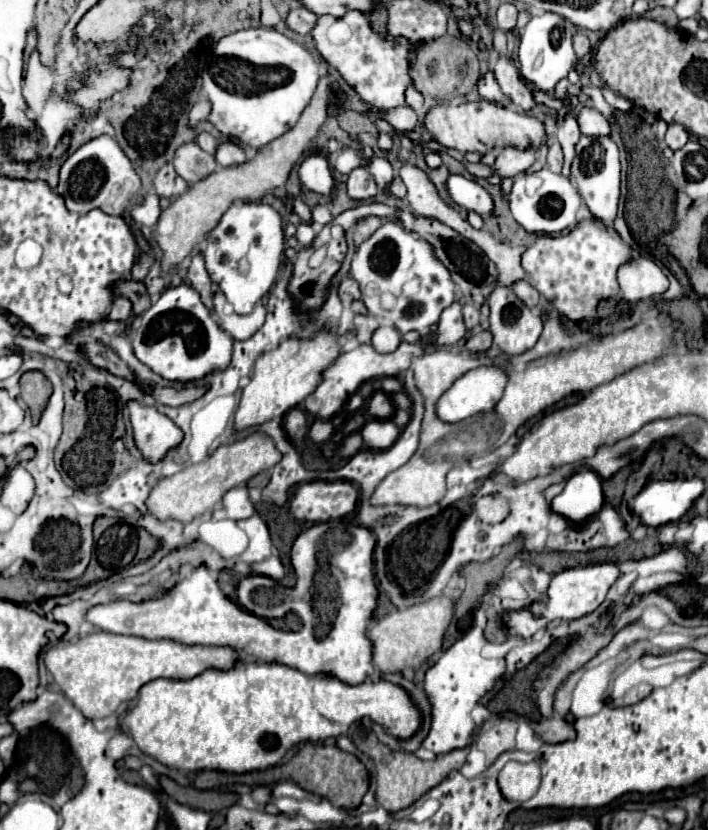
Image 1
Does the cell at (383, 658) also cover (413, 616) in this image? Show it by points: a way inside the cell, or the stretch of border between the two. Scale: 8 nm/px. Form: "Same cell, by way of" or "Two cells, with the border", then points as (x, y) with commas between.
Same cell, by way of (392, 634)

